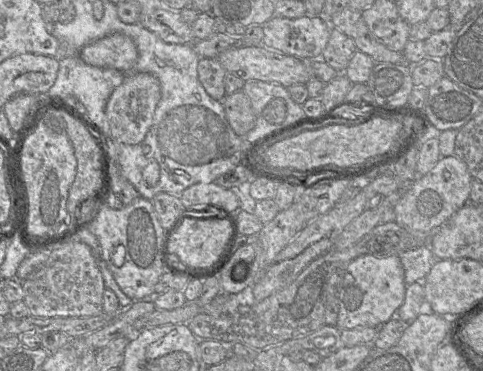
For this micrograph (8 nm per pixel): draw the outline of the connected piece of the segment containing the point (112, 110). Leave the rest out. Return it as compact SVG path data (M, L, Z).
M146 72L128 73L123 82L113 90L105 108L113 143L136 145L143 141L152 125L160 99L160 83L154 75Z

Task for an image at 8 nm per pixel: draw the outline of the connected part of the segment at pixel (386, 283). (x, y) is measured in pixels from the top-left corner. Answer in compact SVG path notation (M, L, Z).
M361 255L348 265L339 293L339 312L336 326L381 328L393 318L405 298L404 268L398 255L376 257Z

